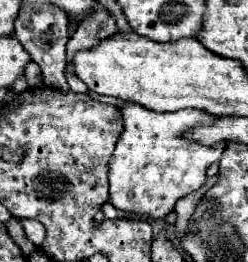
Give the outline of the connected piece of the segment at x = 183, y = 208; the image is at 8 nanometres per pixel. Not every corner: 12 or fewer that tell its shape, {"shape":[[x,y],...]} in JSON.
{"shape":[[209,177],[196,192],[178,200],[174,239],[187,232],[195,206],[217,182]]}

